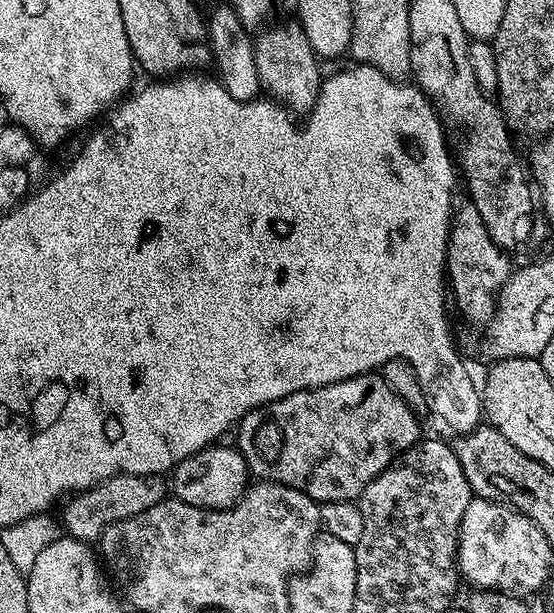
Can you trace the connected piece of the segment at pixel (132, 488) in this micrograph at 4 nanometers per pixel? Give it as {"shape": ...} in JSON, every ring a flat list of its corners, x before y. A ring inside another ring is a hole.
{"shape":[[113,475,102,483,74,493,65,500,66,508,62,511,61,526,66,526,65,534,72,539,94,541,102,534,103,527,116,521,124,521,128,517,136,517,136,513,144,513,144,509,152,509,152,505,162,502,168,495,168,483,158,475]]}

